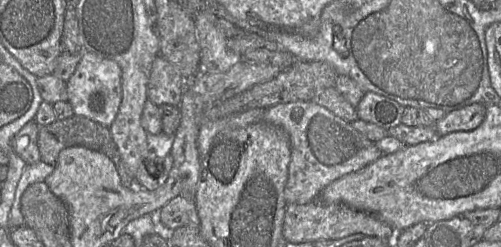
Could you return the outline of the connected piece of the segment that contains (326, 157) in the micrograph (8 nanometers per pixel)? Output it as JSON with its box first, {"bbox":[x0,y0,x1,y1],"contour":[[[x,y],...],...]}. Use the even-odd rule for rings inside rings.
{"bbox":[262,101,383,205],"contour":[[[295,101],[270,106],[265,109],[262,122],[283,129],[289,136],[291,160],[284,189],[287,205],[306,204],[315,200],[319,193],[336,179],[366,167],[383,155],[376,144],[353,128],[350,122],[313,101]]]}

